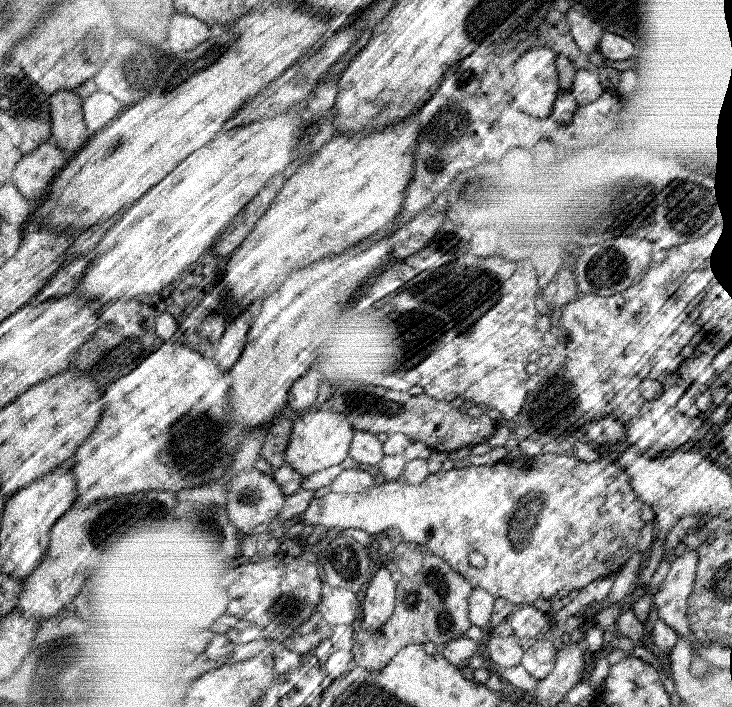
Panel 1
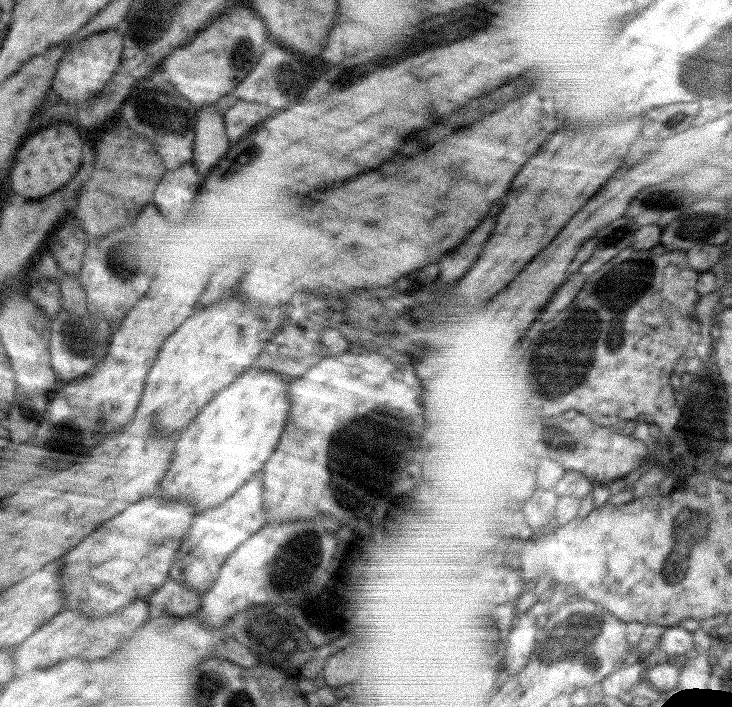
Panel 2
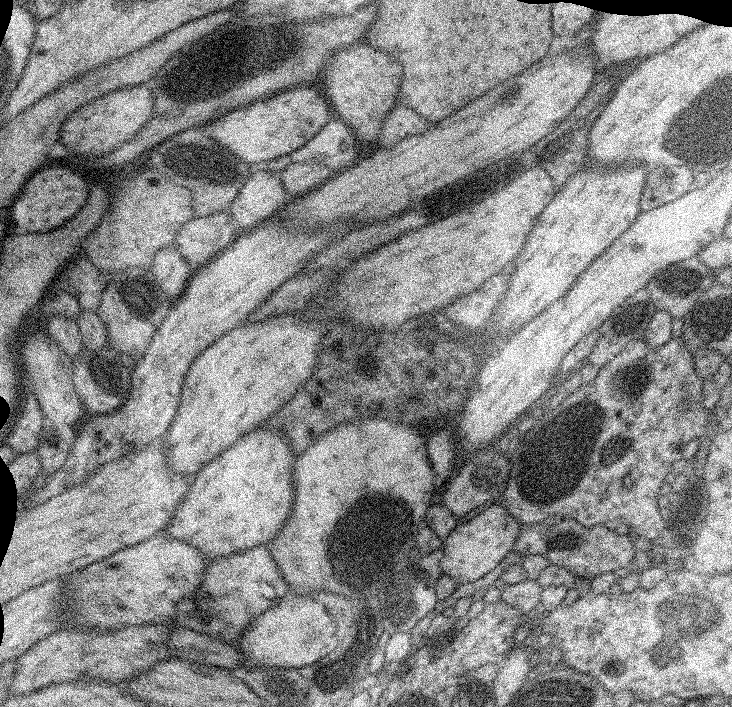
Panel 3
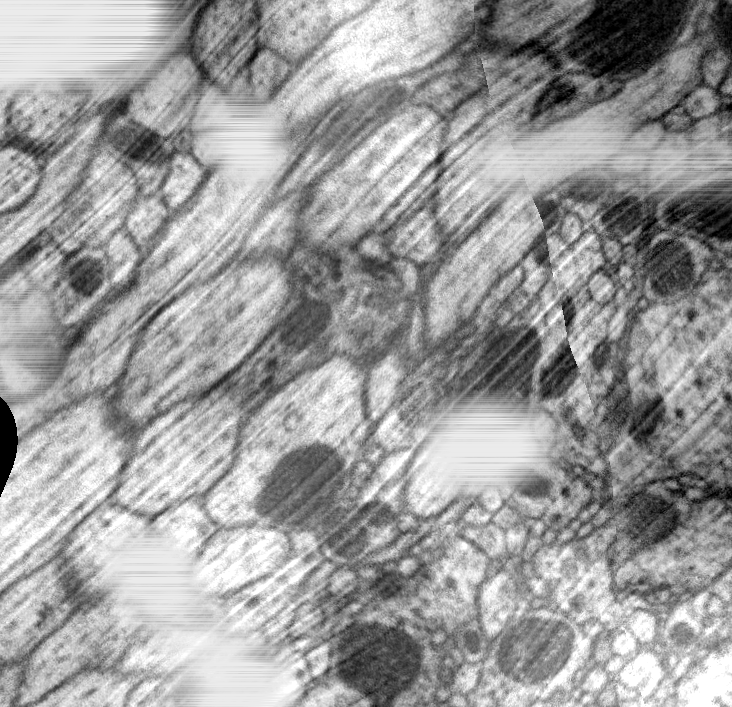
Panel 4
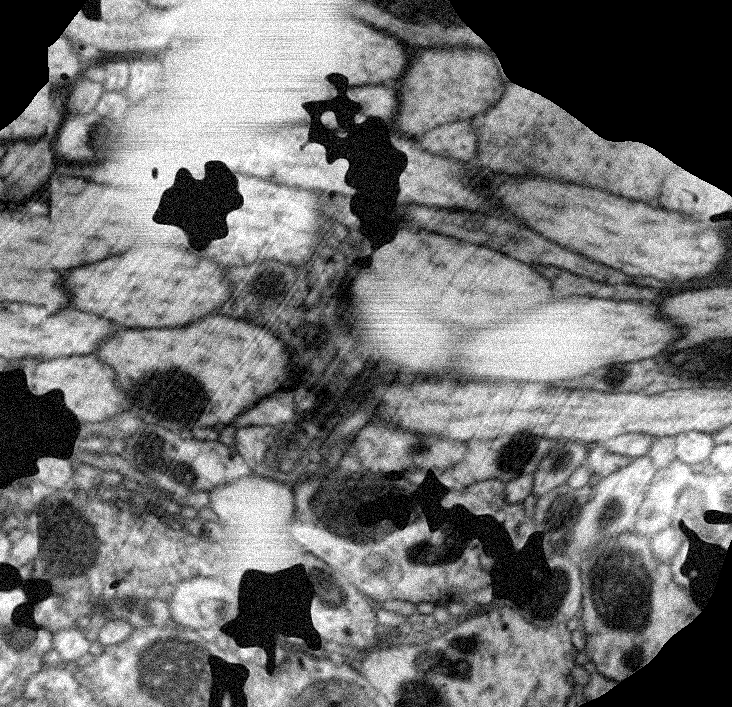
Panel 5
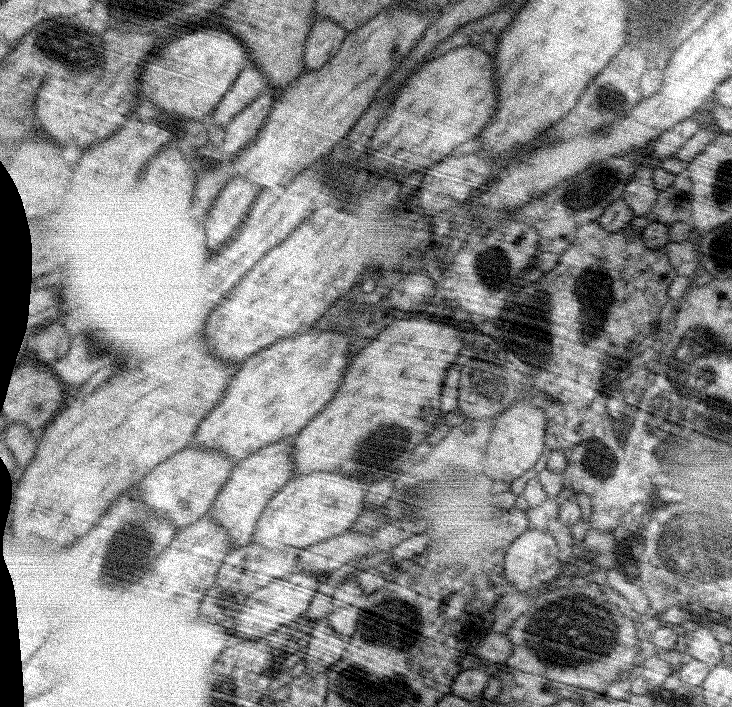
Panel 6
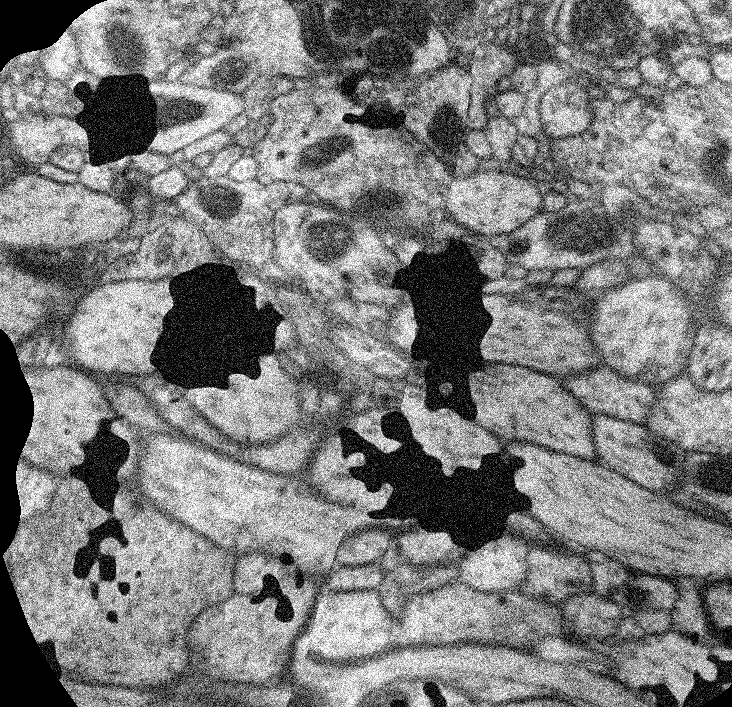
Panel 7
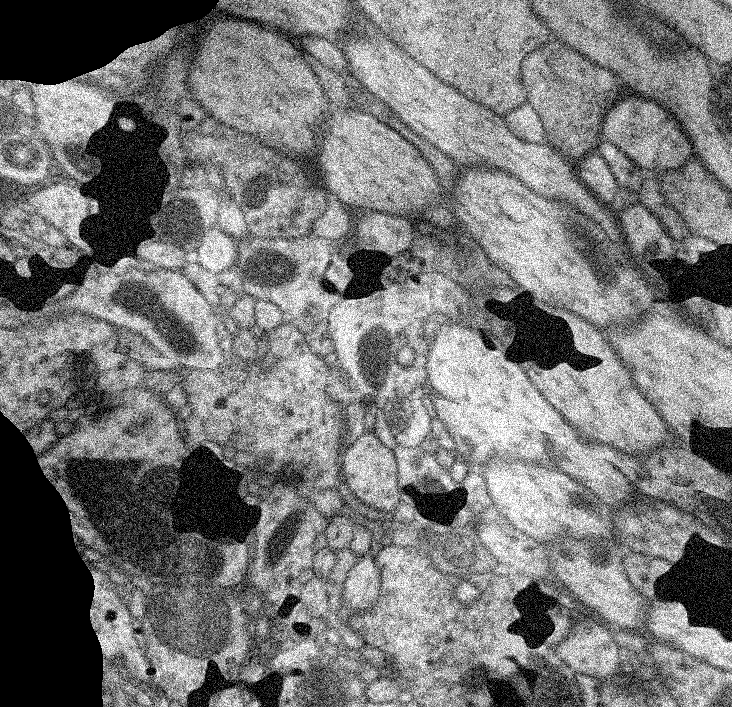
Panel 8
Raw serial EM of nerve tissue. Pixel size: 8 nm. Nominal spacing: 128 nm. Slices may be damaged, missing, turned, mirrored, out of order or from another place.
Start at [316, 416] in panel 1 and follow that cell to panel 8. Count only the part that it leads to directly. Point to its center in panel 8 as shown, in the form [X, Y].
[374, 474]

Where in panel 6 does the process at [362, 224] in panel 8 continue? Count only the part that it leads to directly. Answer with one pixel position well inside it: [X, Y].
[450, 182]

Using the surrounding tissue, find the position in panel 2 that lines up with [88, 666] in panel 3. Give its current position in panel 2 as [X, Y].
[107, 632]

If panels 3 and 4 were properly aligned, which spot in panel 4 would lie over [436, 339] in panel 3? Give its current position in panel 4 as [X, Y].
[371, 278]

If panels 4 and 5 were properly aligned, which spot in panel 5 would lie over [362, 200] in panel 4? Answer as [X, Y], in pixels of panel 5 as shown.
[391, 262]

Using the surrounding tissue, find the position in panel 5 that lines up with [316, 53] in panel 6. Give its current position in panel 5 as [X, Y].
[435, 139]

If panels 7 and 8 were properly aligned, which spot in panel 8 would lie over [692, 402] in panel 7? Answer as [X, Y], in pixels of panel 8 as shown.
[671, 552]

